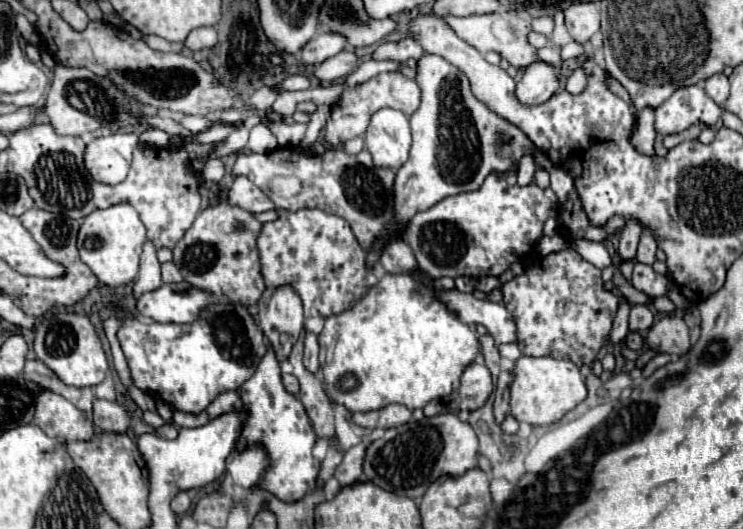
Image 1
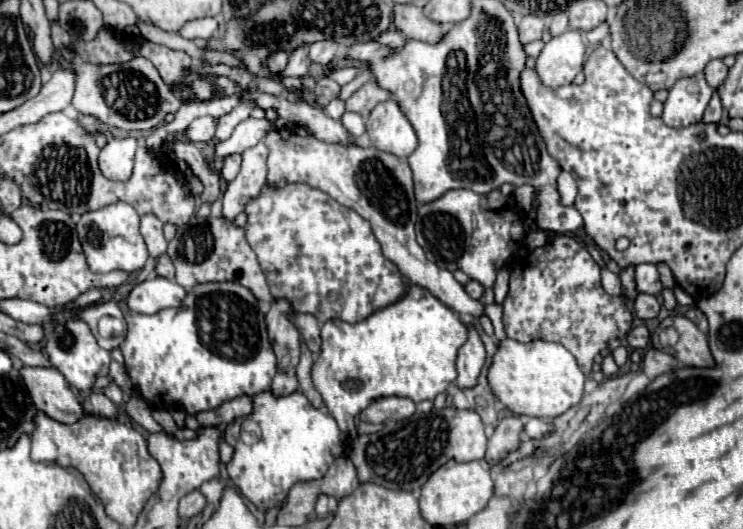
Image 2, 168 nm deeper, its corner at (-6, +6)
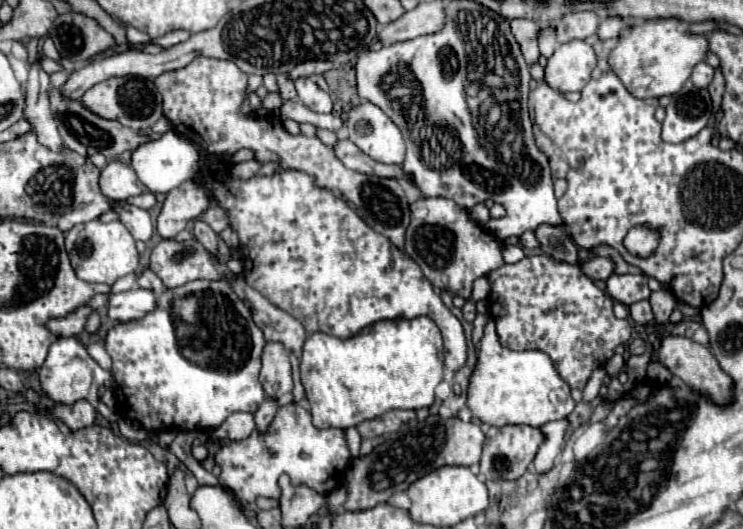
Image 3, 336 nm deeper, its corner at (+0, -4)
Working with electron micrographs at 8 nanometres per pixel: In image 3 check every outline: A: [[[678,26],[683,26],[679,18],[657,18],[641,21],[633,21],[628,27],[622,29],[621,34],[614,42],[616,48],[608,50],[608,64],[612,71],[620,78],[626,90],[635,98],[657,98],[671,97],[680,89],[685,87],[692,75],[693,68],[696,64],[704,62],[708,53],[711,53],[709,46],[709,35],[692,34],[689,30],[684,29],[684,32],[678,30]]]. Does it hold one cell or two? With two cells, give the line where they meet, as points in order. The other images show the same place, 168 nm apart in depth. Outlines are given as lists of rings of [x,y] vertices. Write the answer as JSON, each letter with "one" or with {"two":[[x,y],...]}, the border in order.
{"A":"one"}

